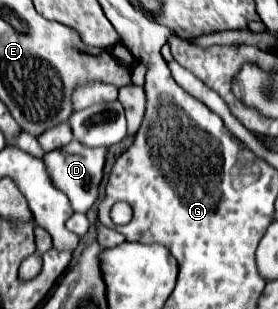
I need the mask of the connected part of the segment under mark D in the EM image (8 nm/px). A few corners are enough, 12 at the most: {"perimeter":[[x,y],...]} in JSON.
{"perimeter":[[79,140],[43,156],[75,212],[99,198],[107,148]]}

